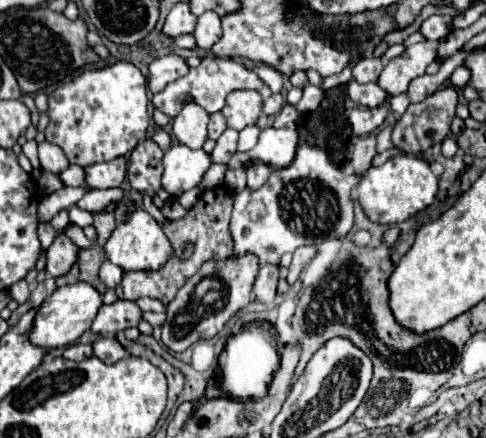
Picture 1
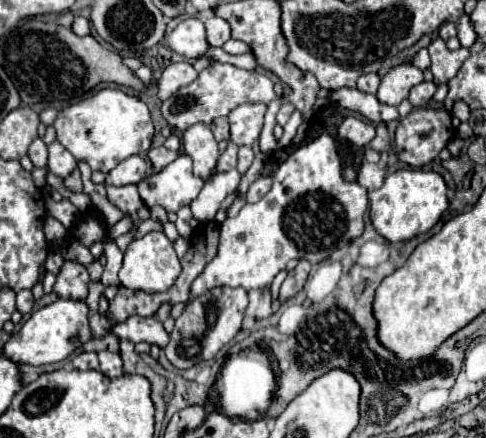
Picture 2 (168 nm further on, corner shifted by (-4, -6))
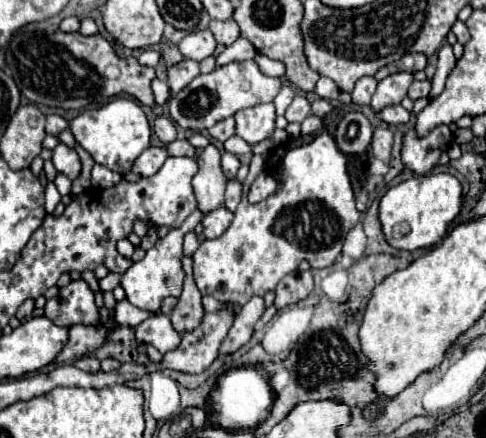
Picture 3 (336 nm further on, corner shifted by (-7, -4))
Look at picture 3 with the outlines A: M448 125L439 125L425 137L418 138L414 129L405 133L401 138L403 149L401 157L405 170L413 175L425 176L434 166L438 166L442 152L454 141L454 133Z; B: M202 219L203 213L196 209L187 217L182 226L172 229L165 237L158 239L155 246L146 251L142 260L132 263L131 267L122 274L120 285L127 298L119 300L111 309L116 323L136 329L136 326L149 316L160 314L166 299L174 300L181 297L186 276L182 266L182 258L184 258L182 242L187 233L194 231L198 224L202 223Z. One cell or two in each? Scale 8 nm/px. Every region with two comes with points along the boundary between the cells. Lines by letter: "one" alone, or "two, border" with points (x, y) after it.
A: one
B: two, border (126, 298), (132, 305), (147, 311), (151, 315)

